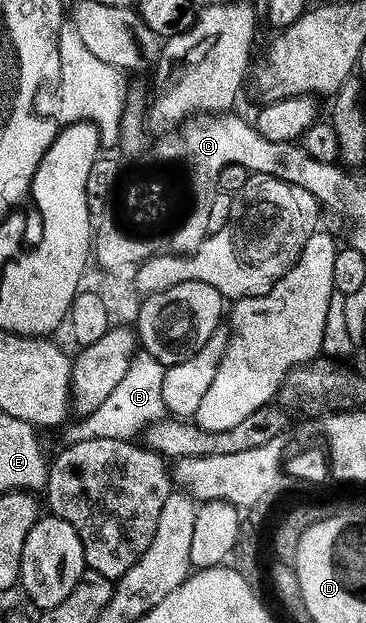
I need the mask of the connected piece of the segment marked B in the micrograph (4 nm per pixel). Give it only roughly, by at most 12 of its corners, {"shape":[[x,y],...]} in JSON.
{"shape":[[139,350],[62,443],[133,440],[167,414],[165,367]]}

